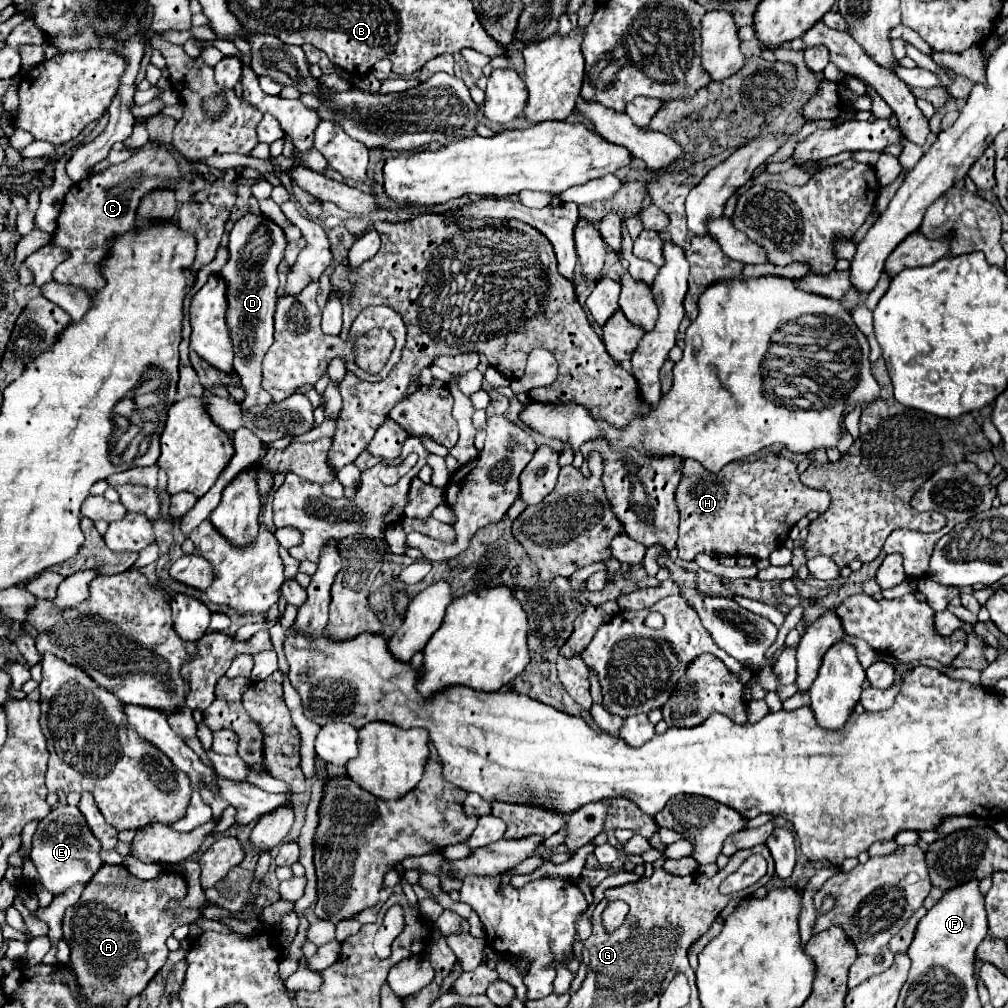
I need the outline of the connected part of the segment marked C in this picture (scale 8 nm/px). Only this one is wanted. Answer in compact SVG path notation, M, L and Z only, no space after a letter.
M140 148L130 160L114 164L100 174L90 174L76 182L64 196L58 228L52 234L52 242L64 246L70 252L70 258L54 270L54 280L58 284L80 286L86 292L96 294L106 284L98 264L108 258L116 234L126 234L134 228L134 218L144 194L162 190L164 186L178 190L180 178L182 174L178 170L178 162L170 152L164 148Z

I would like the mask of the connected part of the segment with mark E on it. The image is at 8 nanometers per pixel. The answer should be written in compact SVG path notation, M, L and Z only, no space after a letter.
M56 806L44 820L40 820L30 858L38 870L40 884L52 894L60 894L74 884L88 884L102 866L100 842L94 838L76 806Z

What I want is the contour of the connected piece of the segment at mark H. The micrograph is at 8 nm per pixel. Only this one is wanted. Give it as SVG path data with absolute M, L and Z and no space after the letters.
M768 454L754 462L732 462L724 466L720 472L712 474L704 470L694 460L682 460L682 478L676 488L676 506L680 514L680 538L678 538L678 556L682 560L694 560L698 554L708 554L718 558L722 554L728 556L750 556L750 558L768 558L774 550L778 550L788 538L788 530L804 518L808 512L818 510L826 512L830 504L828 492L804 486L798 478L796 464L776 454Z

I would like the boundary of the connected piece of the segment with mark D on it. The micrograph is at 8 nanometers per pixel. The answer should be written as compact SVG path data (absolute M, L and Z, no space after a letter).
M246 214L242 216L234 230L230 232L230 258L220 270L220 276L228 288L228 330L232 336L232 346L236 352L234 368L236 374L246 388L246 398L242 402L244 408L254 404L270 404L272 396L260 386L262 380L262 358L272 346L272 330L274 330L274 308L276 308L276 290L278 290L278 264L284 258L286 236L280 226L268 220L262 214Z

